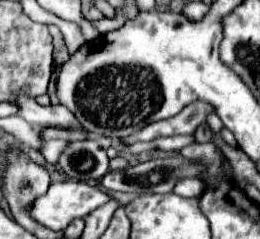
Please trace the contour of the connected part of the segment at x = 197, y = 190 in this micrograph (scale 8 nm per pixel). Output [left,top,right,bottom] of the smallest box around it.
[174,178,202,198]

